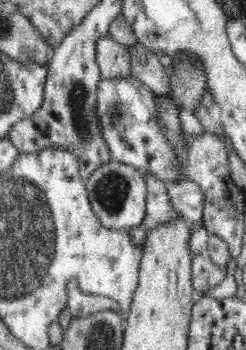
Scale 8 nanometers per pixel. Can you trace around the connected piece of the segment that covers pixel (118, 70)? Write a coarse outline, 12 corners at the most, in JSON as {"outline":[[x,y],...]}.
{"outline":[[104,35],[96,41],[102,76],[130,76],[127,46]]}

